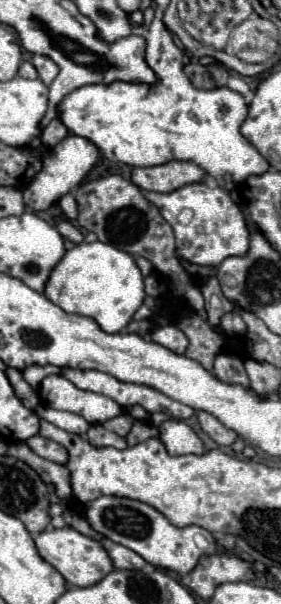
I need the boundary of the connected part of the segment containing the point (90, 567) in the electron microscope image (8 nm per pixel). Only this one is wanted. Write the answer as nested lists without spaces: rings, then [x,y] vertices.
[[[70,526],[46,528],[38,536],[34,536],[34,544],[36,544],[38,554],[62,574],[62,578],[66,580],[68,586],[80,586],[80,588],[92,586],[94,582],[104,578],[110,570],[114,570],[108,554],[98,546],[98,542],[80,534],[78,530],[74,530]]]

